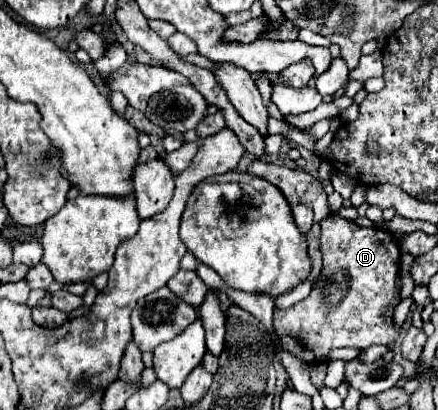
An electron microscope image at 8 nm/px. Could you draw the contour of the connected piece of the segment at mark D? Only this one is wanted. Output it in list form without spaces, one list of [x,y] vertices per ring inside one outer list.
[[[329,213],[327,219],[323,219],[321,223],[321,253],[323,253],[323,273],[315,285],[315,289],[311,291],[311,295],[289,307],[289,309],[275,309],[275,331],[283,343],[283,349],[287,349],[289,353],[293,353],[295,357],[299,357],[303,363],[311,365],[311,363],[317,363],[317,361],[325,361],[327,359],[327,353],[335,347],[371,347],[371,345],[391,345],[393,341],[397,341],[399,333],[395,329],[395,321],[393,321],[393,309],[399,305],[401,301],[401,295],[399,295],[399,287],[397,287],[397,279],[399,279],[399,263],[401,263],[401,249],[399,249],[399,243],[395,239],[395,235],[391,231],[385,231],[385,229],[375,229],[375,227],[361,227],[357,225],[355,221],[351,219],[345,219],[337,213]]]

